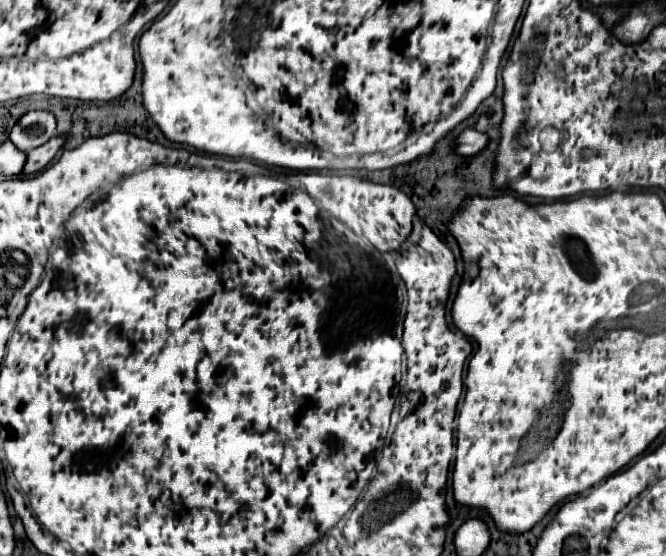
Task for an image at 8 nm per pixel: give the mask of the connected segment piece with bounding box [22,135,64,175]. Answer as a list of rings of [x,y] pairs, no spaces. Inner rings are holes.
[[[54,135],[46,145],[40,145],[36,147],[34,151],[28,153],[28,159],[24,163],[24,169],[22,173],[24,175],[34,175],[34,173],[40,173],[50,161],[52,157],[58,153],[58,149],[64,145],[64,139],[60,139],[60,135]]]

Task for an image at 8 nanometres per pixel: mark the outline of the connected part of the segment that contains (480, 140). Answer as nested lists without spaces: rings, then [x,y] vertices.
[[[466,129],[466,131],[462,131],[462,135],[458,137],[456,143],[458,143],[458,147],[456,147],[458,153],[462,153],[462,155],[476,155],[484,147],[488,147],[490,135],[482,133],[482,131],[476,131],[476,129]]]

